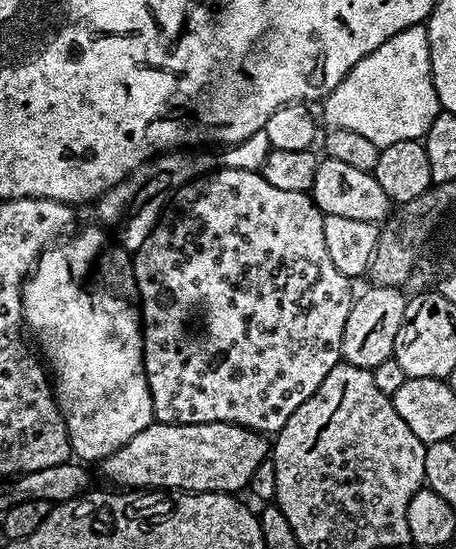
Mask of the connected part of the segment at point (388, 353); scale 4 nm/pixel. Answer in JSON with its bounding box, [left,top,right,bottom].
[340,286,408,368]

